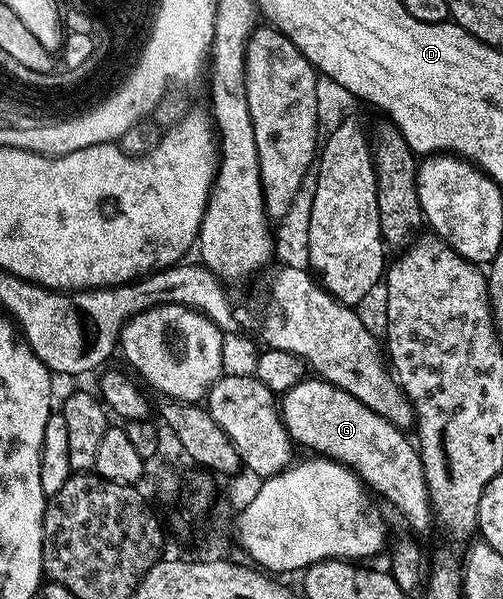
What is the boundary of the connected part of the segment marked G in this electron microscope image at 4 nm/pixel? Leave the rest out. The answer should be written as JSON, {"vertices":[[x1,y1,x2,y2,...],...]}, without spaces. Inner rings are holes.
{"vertices":[[305,377,298,385,294,385,288,391,283,392,278,399,278,410,280,420,283,421,288,435,292,438,293,444,309,447,309,452,317,453,319,456,335,459,356,472,365,484,381,500,393,503,400,510,400,515,416,531,424,531,431,523,434,523,434,512,432,502,428,496,426,477,422,469,420,453,415,442,407,439,405,432,396,427,386,417,374,413,350,393,338,389,332,383,319,377]]}

